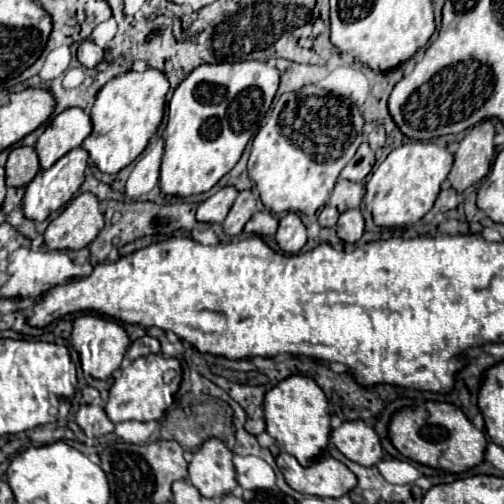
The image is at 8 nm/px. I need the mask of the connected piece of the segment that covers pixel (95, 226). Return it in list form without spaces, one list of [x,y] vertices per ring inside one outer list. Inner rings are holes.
[[[90,192],[76,196],[46,228],[44,244],[48,250],[80,250],[88,246],[104,228],[98,198]]]

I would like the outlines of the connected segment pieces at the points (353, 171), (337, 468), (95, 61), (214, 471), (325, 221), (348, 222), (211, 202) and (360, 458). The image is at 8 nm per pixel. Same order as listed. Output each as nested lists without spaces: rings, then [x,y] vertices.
[[[362,142],[358,152],[354,154],[354,158],[340,172],[340,178],[352,180],[352,182],[362,182],[370,174],[372,166],[374,166],[374,152],[370,150],[368,142]]]
[[[280,452],[276,464],[282,470],[290,488],[310,496],[340,498],[352,492],[354,486],[358,484],[356,476],[332,456],[324,456],[304,468],[298,464],[294,456]]]
[[[84,40],[78,48],[78,60],[84,68],[96,68],[104,58],[104,50],[90,40]]]
[[[206,440],[192,456],[188,478],[206,498],[222,498],[232,494],[238,484],[232,464],[232,450],[228,450],[222,440]]]
[[[326,206],[318,216],[318,224],[326,226],[326,228],[332,228],[336,224],[336,220],[338,220],[338,210],[332,206]]]
[[[358,208],[340,214],[340,220],[336,224],[336,234],[340,240],[344,240],[346,244],[354,244],[362,238],[362,232],[364,232],[364,218]]]
[[[226,186],[222,190],[218,190],[214,196],[210,196],[206,202],[202,202],[198,206],[198,222],[208,222],[208,224],[222,224],[230,206],[234,204],[238,196],[238,190],[232,186]]]
[[[362,420],[344,422],[332,430],[332,442],[346,458],[362,466],[374,466],[384,456],[378,434]]]

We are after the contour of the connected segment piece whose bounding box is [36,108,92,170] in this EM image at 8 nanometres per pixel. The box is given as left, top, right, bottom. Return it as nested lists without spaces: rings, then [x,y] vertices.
[[[68,108],[56,118],[52,118],[48,128],[40,134],[36,142],[40,166],[44,170],[50,168],[72,148],[78,148],[90,132],[92,132],[92,122],[82,108]]]

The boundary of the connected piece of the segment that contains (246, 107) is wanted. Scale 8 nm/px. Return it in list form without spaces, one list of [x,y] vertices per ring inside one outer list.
[[[260,60],[236,64],[202,64],[174,90],[170,100],[170,120],[166,126],[166,148],[160,168],[160,190],[168,196],[194,196],[210,190],[240,160],[246,144],[258,132],[260,120],[268,112],[278,90],[280,74],[274,66]]]

